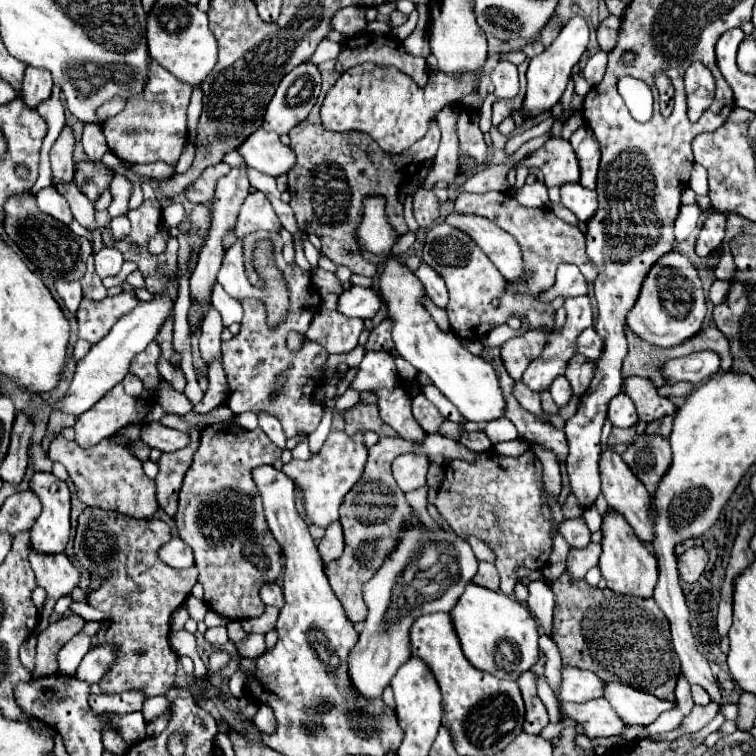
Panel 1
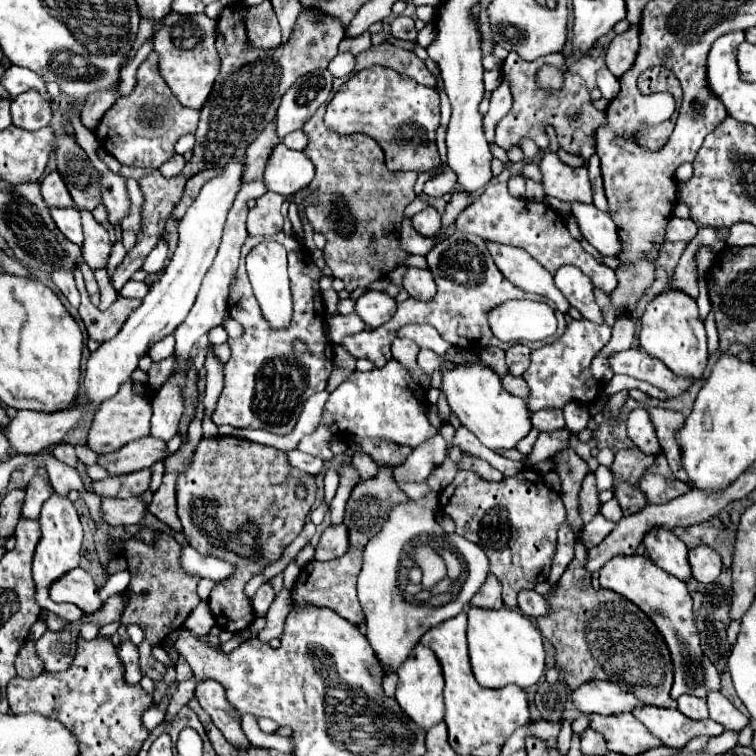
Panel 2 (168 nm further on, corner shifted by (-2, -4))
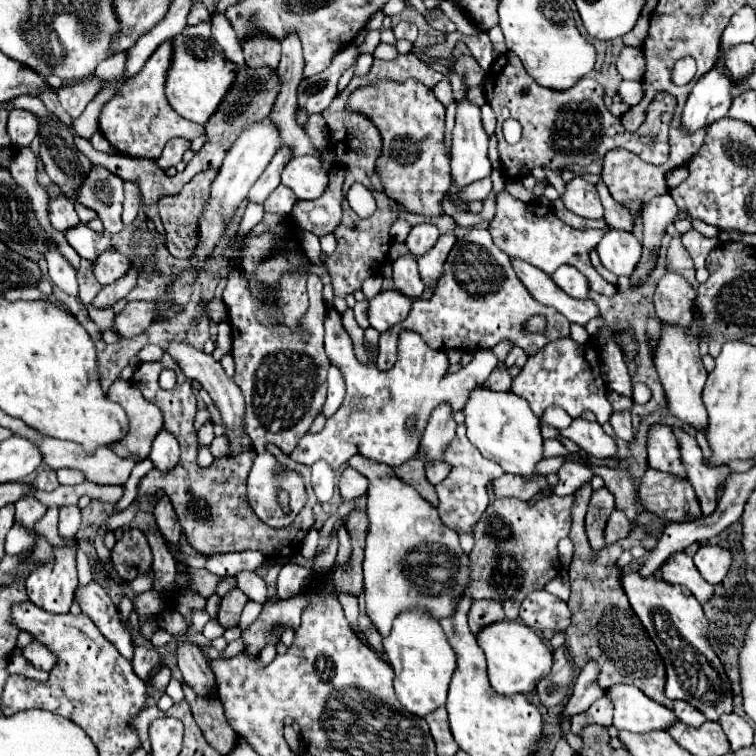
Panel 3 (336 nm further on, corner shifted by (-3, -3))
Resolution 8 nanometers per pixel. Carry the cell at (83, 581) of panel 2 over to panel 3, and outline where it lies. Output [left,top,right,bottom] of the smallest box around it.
[76,581,134,661]

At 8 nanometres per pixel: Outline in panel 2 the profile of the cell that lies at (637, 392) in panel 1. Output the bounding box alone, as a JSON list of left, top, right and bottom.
[647,408,687,482]

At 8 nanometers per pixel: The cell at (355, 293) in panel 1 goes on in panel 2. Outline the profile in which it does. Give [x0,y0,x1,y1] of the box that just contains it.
[355,290,395,328]

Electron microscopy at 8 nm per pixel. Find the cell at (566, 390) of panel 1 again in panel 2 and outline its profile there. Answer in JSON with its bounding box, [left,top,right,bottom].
[563,402,589,432]

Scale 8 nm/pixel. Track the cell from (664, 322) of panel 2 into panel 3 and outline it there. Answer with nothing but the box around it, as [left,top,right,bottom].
[656,325,708,433]

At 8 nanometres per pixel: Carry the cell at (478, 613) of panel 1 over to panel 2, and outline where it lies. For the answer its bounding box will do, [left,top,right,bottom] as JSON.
[467,608,545,688]

